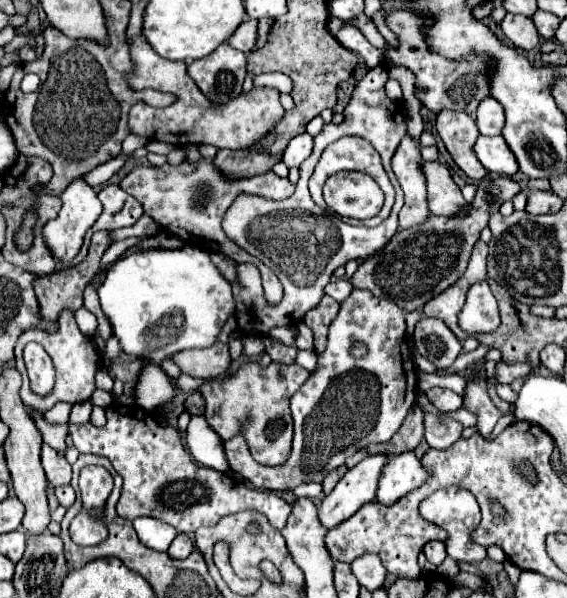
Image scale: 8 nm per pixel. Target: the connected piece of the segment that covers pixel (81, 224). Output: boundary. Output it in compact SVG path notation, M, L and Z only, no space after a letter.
M75 178L67 190L61 194L61 212L55 220L47 222L45 228L43 228L43 236L45 236L45 242L49 246L49 250L55 254L55 260L61 260L61 262L67 262L67 260L73 260L83 244L83 236L85 232L97 222L99 214L101 214L101 202L97 198L97 192L85 182L85 178Z

